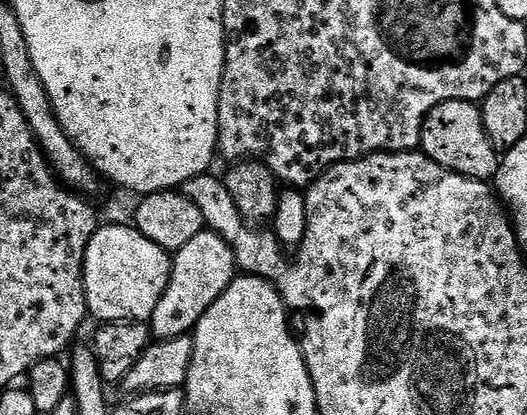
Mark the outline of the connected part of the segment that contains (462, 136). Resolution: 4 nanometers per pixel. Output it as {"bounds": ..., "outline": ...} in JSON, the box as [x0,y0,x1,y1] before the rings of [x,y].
{"bounds":[420,99,500,180],"outline":[[[468,99],[444,101],[426,114],[426,120],[422,122],[420,150],[429,159],[436,161],[436,165],[469,179],[493,180],[500,162],[500,152],[492,145],[484,129],[481,106]]]}

